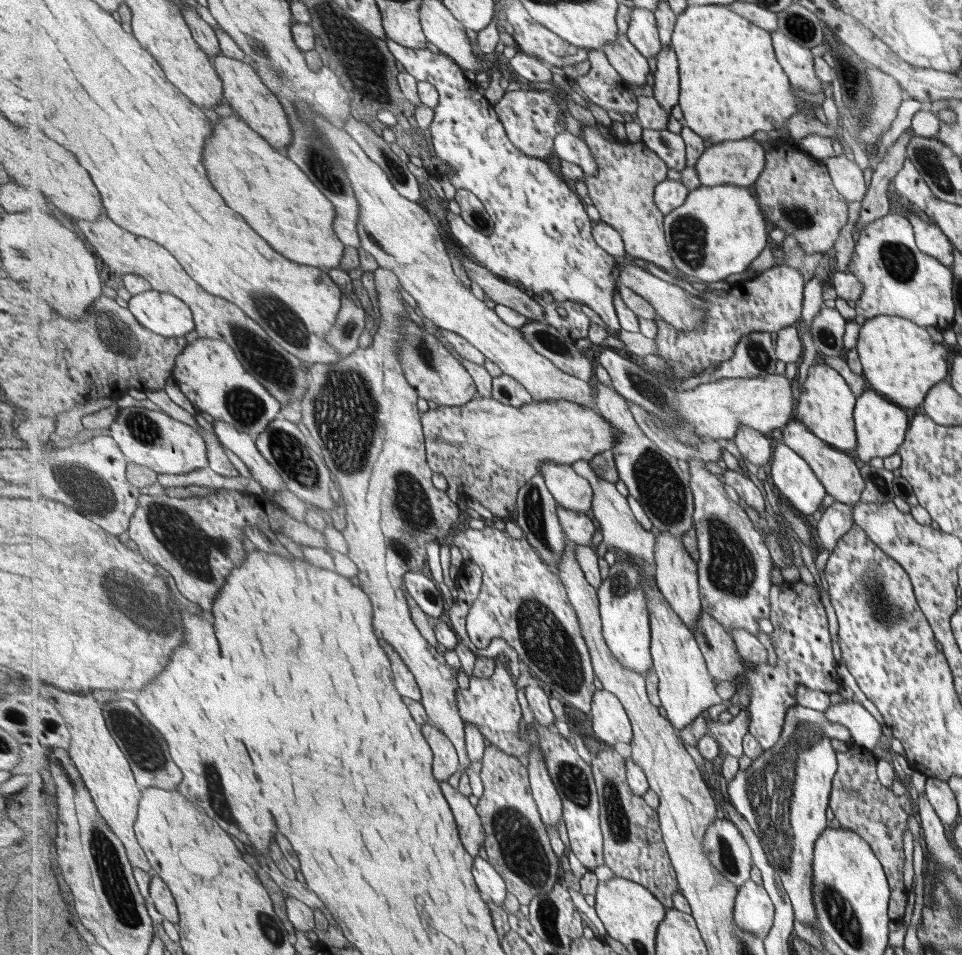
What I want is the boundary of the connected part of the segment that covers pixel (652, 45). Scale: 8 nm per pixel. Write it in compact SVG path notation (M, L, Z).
M632 8L632 19L627 32L629 40L643 56L655 58L664 49L656 13L647 8Z

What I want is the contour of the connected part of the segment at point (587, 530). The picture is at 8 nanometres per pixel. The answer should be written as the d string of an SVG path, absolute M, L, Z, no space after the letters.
M560 504L558 505L558 517L567 539L577 545L592 546L593 536L597 534L594 518L589 518L585 513L569 510Z

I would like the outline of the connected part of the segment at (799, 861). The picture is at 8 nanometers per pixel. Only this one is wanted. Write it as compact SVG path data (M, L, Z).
M799 704L791 707L776 746L765 750L747 769L737 771L733 780L727 783L730 801L759 836L771 866L777 870L781 883L790 894L796 919L811 926L815 933L819 932L819 920L813 892L814 851L817 840L829 829L827 808L830 808L833 781L840 767L838 751L835 750L834 744L831 744L831 740L837 739L837 730L833 732L833 736L829 736L835 723L831 722L824 712L802 708Z

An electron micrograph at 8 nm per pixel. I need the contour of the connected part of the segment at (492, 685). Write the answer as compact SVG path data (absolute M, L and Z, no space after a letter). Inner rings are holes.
M505 660L496 662L494 674L486 679L469 676L469 688L459 688L457 698L459 710L466 724L475 725L486 736L486 740L493 745L498 745L505 754L515 757L527 756L533 744L524 735L518 734L517 724L523 720L521 704L516 701L517 686L515 677L508 669Z

